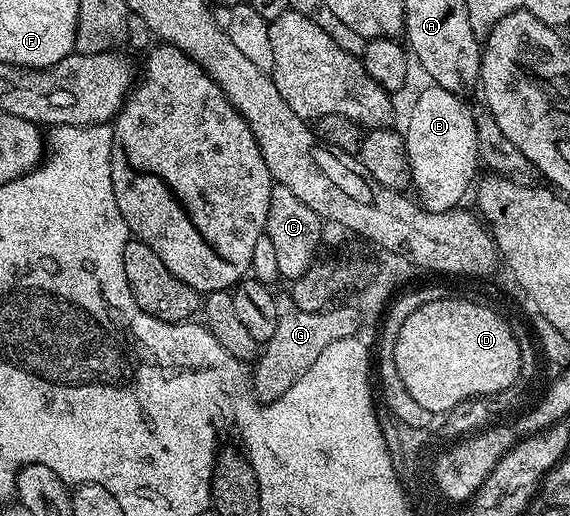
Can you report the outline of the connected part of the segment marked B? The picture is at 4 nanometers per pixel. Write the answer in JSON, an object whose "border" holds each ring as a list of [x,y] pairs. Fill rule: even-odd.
{"border":[[[435,84],[427,85],[417,97],[407,121],[407,131],[403,136],[406,141],[409,177],[415,185],[415,197],[419,205],[429,212],[445,212],[454,210],[458,203],[470,192],[478,176],[480,159],[478,155],[477,120],[474,112],[460,100],[456,92],[449,91]]]}

